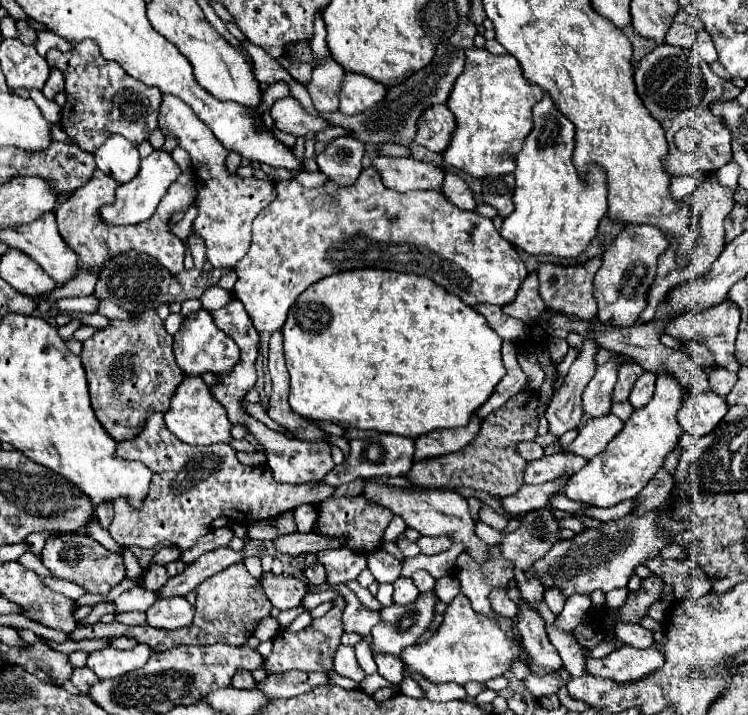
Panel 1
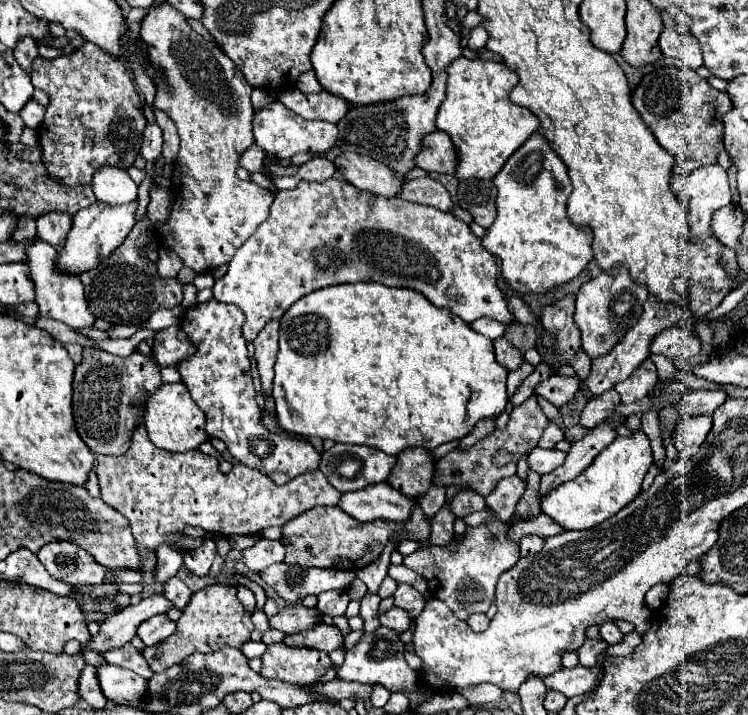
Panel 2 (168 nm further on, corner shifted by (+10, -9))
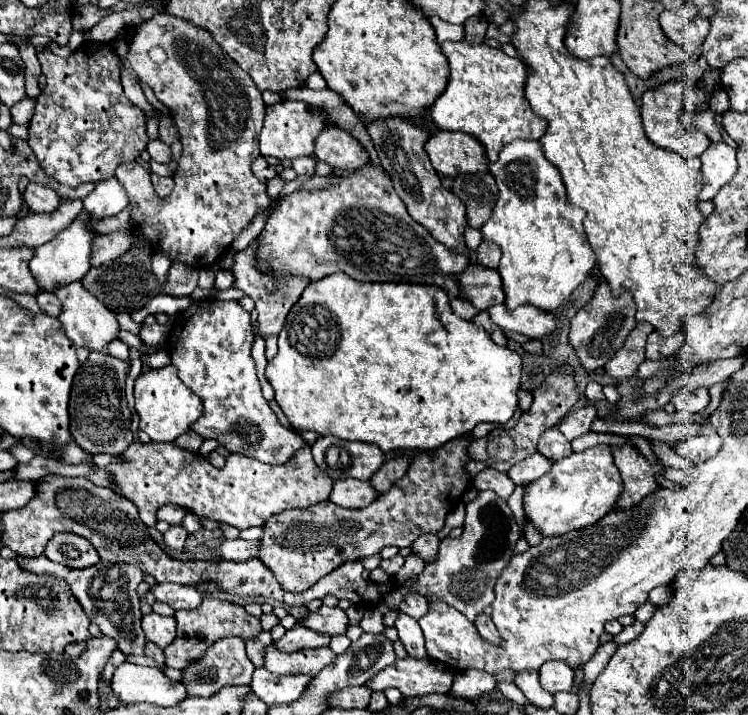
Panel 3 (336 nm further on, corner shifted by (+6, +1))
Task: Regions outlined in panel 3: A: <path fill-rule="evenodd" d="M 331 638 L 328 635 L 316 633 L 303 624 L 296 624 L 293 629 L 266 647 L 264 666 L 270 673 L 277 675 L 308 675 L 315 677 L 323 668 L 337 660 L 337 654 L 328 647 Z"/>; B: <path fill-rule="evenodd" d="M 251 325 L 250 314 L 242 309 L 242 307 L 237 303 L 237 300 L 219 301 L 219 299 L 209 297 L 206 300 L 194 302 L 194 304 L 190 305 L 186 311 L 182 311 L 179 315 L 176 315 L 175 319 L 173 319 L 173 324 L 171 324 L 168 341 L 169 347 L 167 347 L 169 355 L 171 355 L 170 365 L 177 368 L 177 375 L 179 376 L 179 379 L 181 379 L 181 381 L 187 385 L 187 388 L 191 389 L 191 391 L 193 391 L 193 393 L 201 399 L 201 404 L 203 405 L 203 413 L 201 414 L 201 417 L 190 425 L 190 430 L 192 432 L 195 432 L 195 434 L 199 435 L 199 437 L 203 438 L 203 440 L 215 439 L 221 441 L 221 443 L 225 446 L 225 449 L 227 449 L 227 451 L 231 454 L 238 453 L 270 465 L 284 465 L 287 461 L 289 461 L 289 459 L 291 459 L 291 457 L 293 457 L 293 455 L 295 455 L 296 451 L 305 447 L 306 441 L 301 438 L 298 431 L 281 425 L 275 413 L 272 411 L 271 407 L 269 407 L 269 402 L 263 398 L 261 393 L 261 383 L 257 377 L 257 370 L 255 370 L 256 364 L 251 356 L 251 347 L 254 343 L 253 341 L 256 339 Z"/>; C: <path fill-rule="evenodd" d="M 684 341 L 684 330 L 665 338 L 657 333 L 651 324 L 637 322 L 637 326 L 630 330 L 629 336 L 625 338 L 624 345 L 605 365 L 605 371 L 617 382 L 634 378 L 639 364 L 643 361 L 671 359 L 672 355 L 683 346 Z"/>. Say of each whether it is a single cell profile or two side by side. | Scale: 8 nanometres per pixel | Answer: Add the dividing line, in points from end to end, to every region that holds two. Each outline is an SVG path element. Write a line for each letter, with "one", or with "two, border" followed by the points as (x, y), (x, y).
A: two, border (271, 644), (283, 652), (293, 652), (320, 646), (327, 647)
B: one
C: two, border (653, 329), (645, 339), (644, 357), (646, 359)

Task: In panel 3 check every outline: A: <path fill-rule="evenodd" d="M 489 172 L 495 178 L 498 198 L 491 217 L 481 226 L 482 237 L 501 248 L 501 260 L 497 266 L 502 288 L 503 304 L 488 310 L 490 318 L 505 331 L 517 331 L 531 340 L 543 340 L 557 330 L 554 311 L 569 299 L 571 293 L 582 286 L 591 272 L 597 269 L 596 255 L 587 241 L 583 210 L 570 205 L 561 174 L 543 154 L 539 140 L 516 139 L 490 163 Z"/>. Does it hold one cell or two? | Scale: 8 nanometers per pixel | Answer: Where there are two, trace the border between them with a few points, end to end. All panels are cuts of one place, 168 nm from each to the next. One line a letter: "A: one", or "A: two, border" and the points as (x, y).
A: two, border (504, 303), (510, 309), (528, 303), (545, 311), (553, 312)

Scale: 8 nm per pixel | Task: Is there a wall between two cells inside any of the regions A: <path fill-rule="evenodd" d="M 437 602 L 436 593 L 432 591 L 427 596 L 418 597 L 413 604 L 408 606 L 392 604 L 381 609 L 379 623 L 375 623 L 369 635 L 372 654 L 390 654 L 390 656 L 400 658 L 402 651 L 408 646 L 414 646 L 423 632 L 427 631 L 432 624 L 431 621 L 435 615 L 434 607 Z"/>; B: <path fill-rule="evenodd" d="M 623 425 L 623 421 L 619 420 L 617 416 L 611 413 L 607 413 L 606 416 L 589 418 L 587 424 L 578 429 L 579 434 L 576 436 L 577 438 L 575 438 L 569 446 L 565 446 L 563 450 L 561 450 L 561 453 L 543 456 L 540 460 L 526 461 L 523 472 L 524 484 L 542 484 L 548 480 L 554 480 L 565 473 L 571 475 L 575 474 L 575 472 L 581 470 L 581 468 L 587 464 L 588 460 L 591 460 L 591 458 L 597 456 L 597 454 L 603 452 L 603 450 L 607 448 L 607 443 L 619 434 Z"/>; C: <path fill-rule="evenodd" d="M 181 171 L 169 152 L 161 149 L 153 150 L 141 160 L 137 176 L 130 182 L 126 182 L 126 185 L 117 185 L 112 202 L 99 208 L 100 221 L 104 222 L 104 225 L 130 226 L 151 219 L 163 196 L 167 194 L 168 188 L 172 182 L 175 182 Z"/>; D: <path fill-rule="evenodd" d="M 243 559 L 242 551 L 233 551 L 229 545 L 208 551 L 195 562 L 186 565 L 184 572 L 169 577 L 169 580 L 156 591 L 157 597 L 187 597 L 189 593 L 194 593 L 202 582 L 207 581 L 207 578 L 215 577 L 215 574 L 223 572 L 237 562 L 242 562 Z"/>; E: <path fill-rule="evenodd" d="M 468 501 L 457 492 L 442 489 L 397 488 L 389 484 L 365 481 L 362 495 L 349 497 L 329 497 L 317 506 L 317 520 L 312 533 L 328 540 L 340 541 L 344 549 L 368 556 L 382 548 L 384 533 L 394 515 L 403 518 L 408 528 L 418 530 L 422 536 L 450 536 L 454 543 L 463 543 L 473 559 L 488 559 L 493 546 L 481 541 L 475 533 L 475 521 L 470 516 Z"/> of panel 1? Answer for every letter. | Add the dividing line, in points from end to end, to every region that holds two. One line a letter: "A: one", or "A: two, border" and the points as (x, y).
A: one
B: two, border (561, 453), (574, 453), (587, 460)
C: one
D: one
E: two, border (361, 495), (369, 501), (387, 508), (393, 515)

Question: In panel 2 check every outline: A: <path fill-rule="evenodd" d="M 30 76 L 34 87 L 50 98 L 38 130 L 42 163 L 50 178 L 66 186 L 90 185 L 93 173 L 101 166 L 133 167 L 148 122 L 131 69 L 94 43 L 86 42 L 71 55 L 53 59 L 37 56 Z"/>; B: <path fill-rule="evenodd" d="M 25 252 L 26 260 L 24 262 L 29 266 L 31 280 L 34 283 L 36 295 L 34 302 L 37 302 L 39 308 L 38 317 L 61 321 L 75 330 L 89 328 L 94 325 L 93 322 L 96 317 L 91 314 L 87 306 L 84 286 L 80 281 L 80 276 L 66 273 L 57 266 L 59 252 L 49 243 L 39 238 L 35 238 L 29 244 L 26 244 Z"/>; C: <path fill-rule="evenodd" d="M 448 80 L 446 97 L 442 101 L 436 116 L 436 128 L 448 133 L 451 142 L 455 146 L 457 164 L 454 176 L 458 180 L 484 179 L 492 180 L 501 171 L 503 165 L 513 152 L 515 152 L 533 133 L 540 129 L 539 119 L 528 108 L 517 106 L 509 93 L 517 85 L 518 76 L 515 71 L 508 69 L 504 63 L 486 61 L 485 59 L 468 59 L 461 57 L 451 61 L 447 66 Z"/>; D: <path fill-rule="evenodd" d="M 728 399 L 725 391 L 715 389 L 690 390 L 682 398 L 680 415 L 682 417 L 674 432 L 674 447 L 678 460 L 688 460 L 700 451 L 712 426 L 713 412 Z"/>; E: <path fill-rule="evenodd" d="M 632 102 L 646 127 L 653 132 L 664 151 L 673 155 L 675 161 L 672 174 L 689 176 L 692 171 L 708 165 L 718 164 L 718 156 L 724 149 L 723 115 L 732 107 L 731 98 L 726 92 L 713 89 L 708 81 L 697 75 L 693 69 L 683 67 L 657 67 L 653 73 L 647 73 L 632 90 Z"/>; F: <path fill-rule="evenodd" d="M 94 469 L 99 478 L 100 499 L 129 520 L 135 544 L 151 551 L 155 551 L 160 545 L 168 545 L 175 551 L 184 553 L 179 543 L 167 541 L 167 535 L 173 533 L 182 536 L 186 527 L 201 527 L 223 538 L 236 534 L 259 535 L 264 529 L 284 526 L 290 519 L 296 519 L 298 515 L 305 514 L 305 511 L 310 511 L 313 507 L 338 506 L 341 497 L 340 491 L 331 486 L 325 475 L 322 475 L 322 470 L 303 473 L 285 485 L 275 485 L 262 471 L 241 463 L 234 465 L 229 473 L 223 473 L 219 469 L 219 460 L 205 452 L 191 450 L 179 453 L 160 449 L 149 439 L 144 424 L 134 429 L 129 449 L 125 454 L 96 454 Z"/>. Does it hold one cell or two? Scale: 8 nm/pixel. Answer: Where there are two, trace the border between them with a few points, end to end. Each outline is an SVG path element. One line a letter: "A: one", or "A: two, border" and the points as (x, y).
A: one
B: one
C: one
D: two, border (711, 416), (696, 414), (682, 418)
E: one
F: one

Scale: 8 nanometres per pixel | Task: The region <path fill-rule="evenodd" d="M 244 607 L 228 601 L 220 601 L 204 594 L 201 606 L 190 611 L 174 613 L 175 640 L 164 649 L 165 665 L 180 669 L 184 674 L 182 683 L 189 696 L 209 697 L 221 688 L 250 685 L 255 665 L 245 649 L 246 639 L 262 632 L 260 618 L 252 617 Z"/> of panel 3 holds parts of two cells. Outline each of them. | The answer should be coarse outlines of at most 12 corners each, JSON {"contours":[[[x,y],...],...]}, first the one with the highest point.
{"contours":[[[204,594],[174,613],[165,665],[185,670],[210,645],[262,632],[244,607]],[[239,637],[210,645],[181,682],[189,696],[250,685],[256,667]]]}

